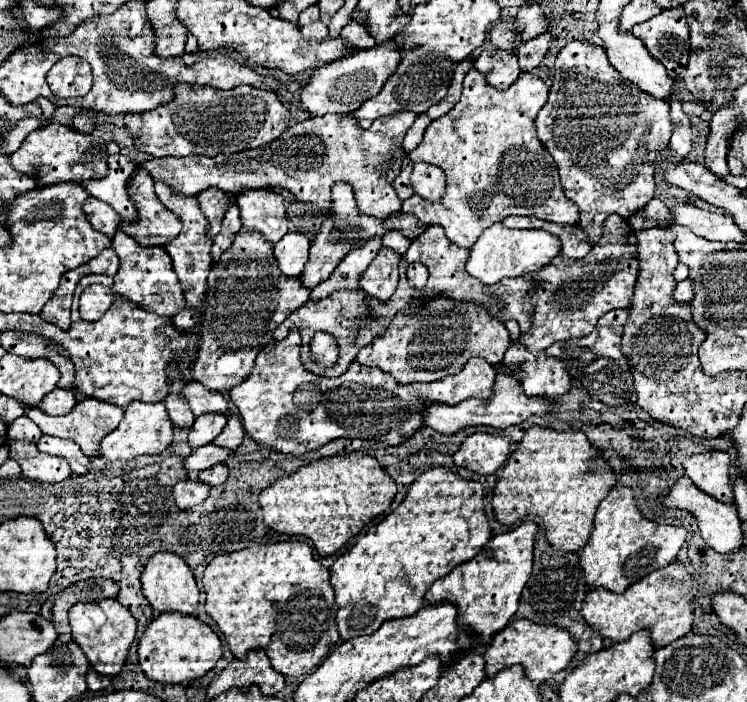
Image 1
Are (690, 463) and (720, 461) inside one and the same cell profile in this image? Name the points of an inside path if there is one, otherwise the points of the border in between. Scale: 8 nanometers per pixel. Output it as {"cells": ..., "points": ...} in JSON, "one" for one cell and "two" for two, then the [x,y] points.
{"cells":"one","points":[[707,467]]}

